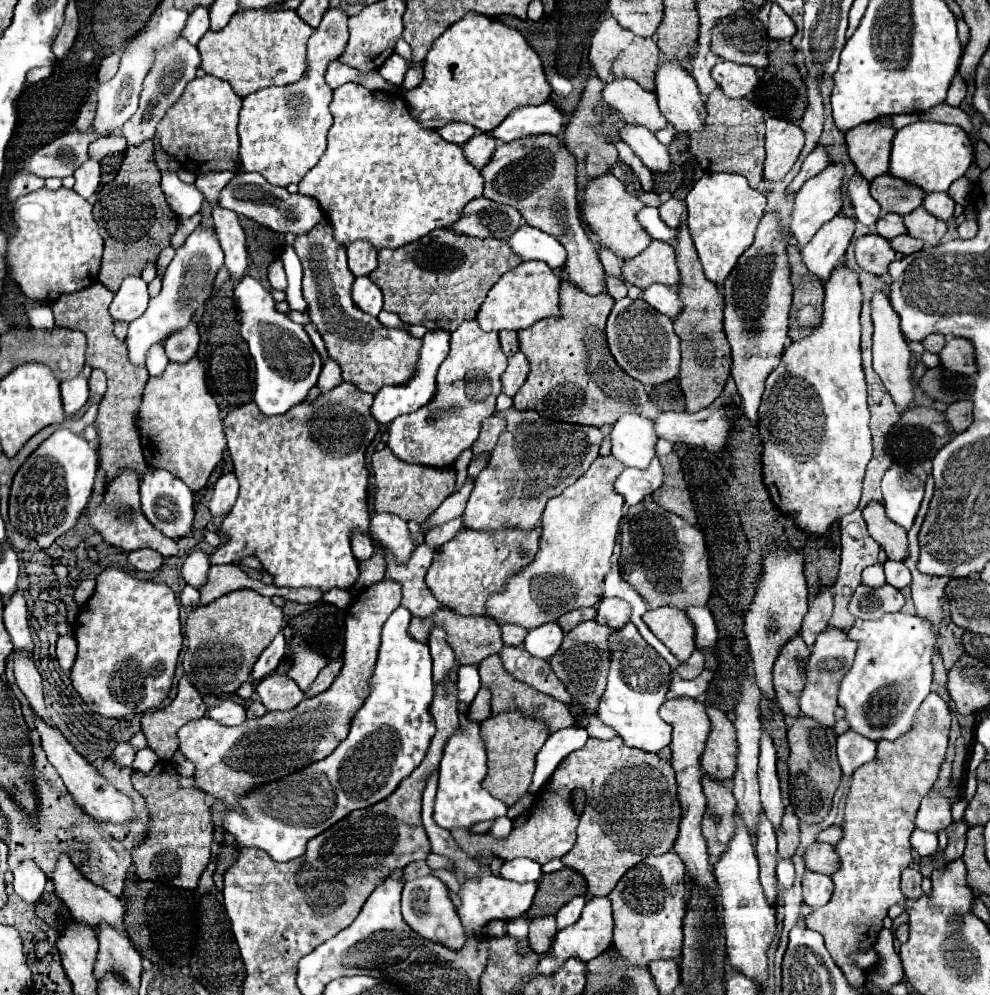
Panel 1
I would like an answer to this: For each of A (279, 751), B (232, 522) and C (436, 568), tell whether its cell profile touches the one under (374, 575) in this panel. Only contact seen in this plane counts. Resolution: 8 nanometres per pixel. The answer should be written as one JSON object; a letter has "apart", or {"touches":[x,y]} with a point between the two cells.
{"A":{"touches":[372,584]},"B":{"touches":[384,559]},"C":"apart"}

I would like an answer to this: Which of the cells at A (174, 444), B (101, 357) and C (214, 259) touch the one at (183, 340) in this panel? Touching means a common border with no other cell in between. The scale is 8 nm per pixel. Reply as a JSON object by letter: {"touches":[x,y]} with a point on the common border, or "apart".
{"A":{"touches":[185,361]},"B":"apart","C":{"touches":[180,328]}}

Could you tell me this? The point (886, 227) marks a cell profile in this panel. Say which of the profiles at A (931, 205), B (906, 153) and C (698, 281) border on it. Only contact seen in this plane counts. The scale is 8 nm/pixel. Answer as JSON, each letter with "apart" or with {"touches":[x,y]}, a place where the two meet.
{"A":"apart","B":"apart","C":"apart"}

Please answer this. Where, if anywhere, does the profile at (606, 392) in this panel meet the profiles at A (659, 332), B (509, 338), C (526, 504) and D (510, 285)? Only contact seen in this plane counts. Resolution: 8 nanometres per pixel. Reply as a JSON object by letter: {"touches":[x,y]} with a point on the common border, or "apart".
{"A":{"touches":[613,355]},"B":{"touches":[518,339]},"C":{"touches":[557,420]},"D":{"touches":[552,316]}}

